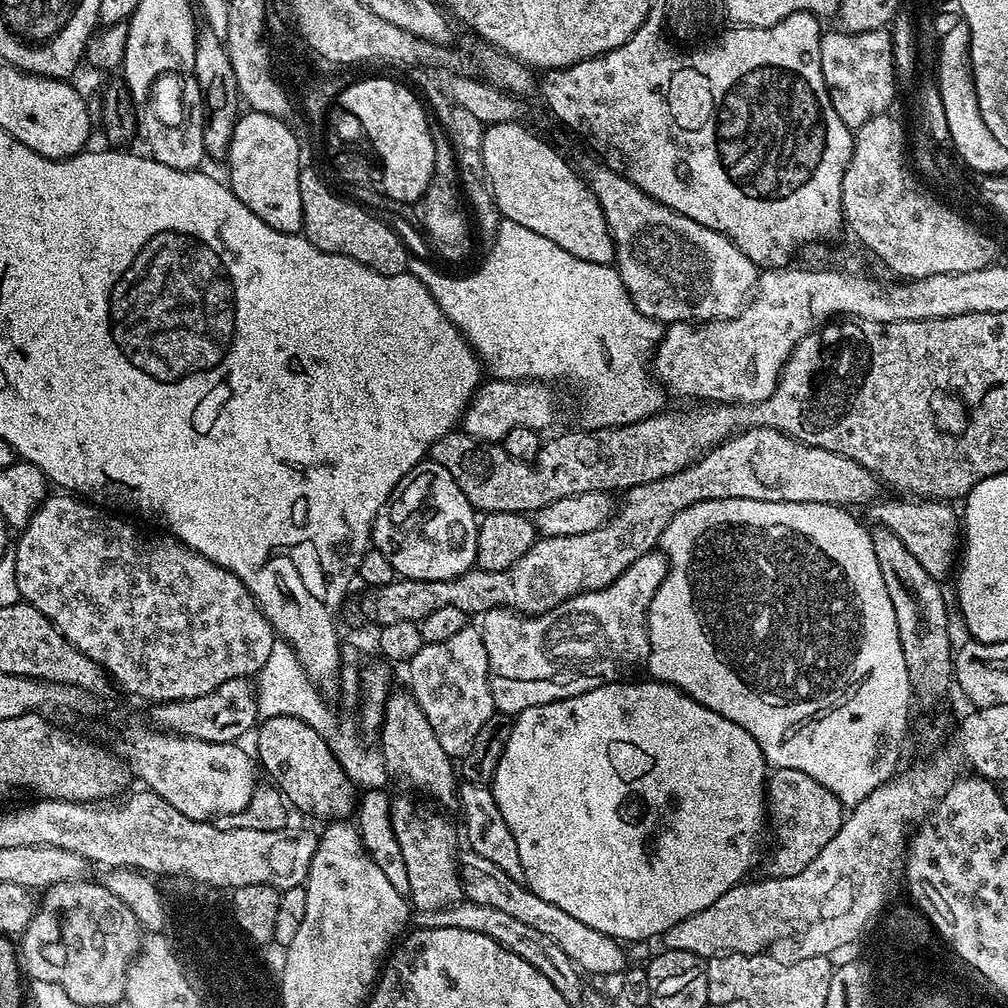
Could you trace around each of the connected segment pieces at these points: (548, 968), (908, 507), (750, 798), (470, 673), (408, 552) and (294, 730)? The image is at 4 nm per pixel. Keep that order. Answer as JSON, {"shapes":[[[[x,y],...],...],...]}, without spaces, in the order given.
{"shapes":[[[[462,900],[446,908],[439,908],[436,911],[418,910],[413,913],[412,922],[419,928],[452,928],[470,930],[472,933],[485,934],[488,938],[494,938],[503,948],[518,954],[524,961],[529,962],[540,974],[545,974],[553,983],[566,1002],[574,1006],[579,1005],[583,999],[584,986],[580,982],[581,973],[571,958],[556,945],[546,934],[535,930],[532,926],[526,925],[518,918],[503,913],[490,906],[478,906],[477,903],[470,903]]],[[[924,498],[921,504],[911,504],[908,500],[882,500],[873,503],[871,508],[873,518],[880,520],[883,531],[895,535],[898,542],[902,542],[918,562],[922,562],[922,570],[931,576],[943,578],[948,571],[951,573],[962,540],[962,520],[957,509],[955,512],[951,503],[936,498]]],[[[648,678],[645,681],[645,684],[624,684],[625,682],[607,684],[601,688],[590,690],[586,694],[578,694],[565,700],[555,700],[549,704],[530,706],[526,710],[515,713],[513,720],[516,721],[513,722],[512,729],[510,727],[507,729],[504,748],[501,749],[500,760],[496,764],[496,775],[490,781],[490,789],[493,798],[496,799],[498,810],[501,811],[502,818],[505,819],[510,834],[517,842],[517,852],[522,862],[522,870],[525,871],[525,876],[528,879],[527,887],[531,888],[534,894],[538,894],[538,898],[546,898],[546,902],[558,906],[558,910],[566,910],[566,914],[570,914],[570,918],[578,918],[578,922],[584,922],[586,926],[590,926],[607,936],[613,936],[615,940],[621,942],[648,940],[651,936],[656,935],[656,937],[659,937],[682,918],[686,918],[698,910],[706,910],[706,906],[718,902],[718,898],[722,898],[722,894],[726,894],[730,889],[741,883],[747,877],[744,875],[747,874],[748,867],[751,866],[752,859],[756,856],[755,836],[760,832],[760,823],[765,823],[766,820],[766,771],[764,772],[766,761],[758,744],[750,738],[750,734],[746,734],[746,730],[742,730],[740,726],[730,722],[722,714],[702,706],[697,700],[691,700],[680,689],[655,678]]],[[[476,626],[463,628],[445,644],[425,644],[412,660],[407,661],[407,687],[411,696],[433,727],[438,742],[449,754],[463,753],[474,734],[478,734],[480,727],[491,717],[488,715],[493,715],[492,693],[482,675],[484,663],[484,643]]],[[[428,466],[425,472],[419,472],[380,507],[372,521],[370,544],[375,551],[390,558],[390,566],[394,566],[401,577],[452,580],[464,572],[473,571],[478,512],[466,494],[458,490],[458,482],[450,478],[450,470]]],[[[294,716],[270,717],[260,725],[260,729],[255,729],[255,759],[259,767],[261,764],[268,771],[273,780],[271,783],[295,811],[297,808],[312,816],[344,818],[352,807],[357,807],[357,789],[344,772],[337,753],[328,749],[329,741],[325,737],[315,732],[306,721]]]]}

